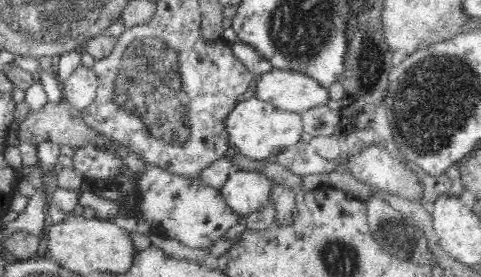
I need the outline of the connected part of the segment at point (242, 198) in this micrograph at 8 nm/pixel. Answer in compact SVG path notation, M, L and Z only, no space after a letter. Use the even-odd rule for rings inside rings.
M234 169L219 187L221 198L237 216L250 216L273 192L273 182L262 172Z

